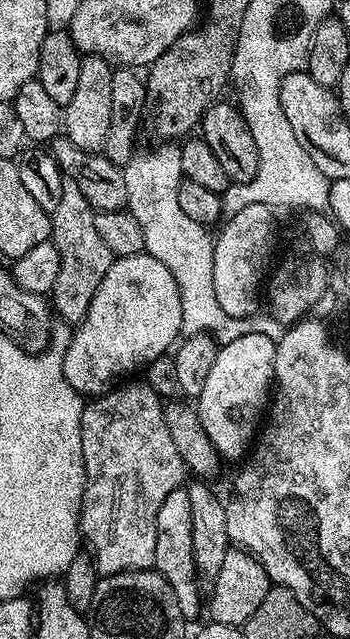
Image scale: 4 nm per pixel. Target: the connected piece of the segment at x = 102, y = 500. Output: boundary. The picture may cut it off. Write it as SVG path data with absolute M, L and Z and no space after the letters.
M146 381L123 385L88 401L81 416L87 486L79 513L79 532L99 576L154 567L155 517L161 504L165 504L165 496L185 482L183 457L171 435L164 399Z

